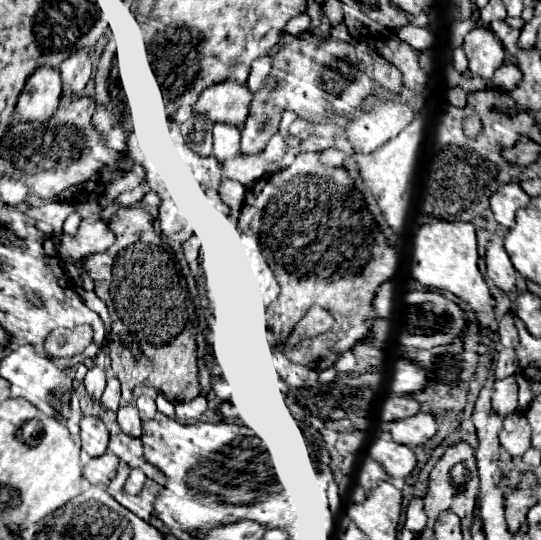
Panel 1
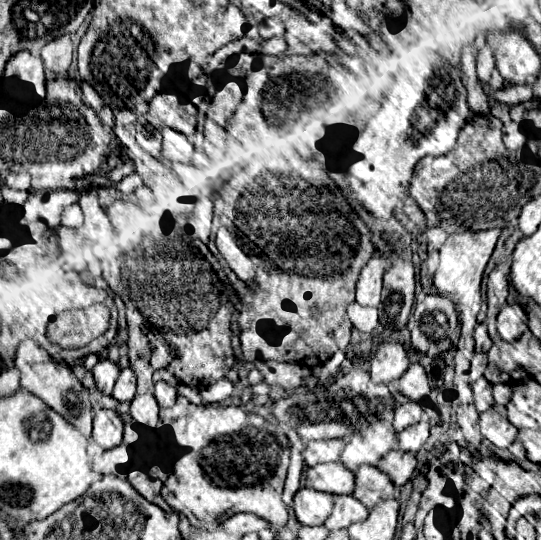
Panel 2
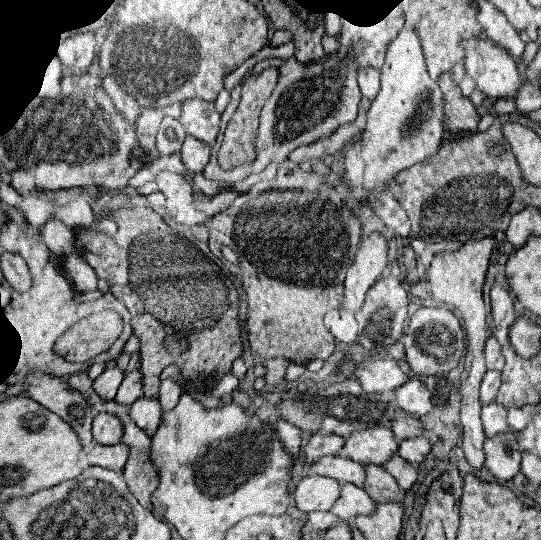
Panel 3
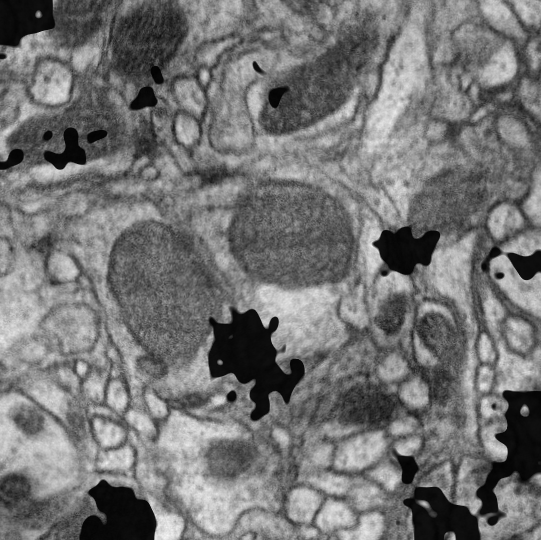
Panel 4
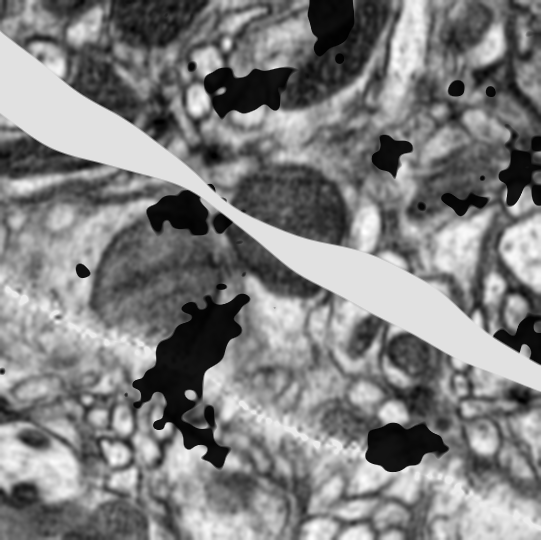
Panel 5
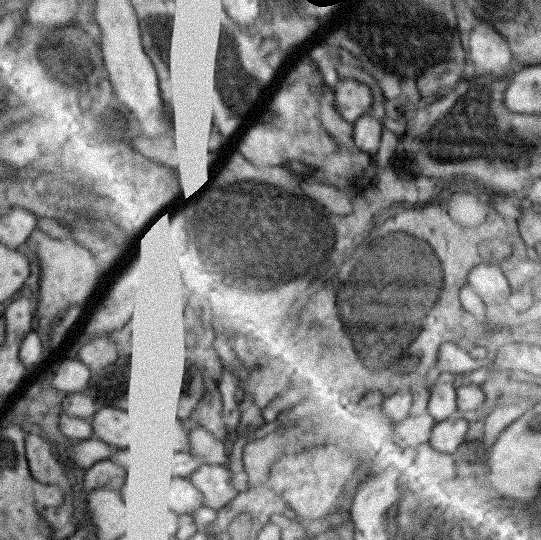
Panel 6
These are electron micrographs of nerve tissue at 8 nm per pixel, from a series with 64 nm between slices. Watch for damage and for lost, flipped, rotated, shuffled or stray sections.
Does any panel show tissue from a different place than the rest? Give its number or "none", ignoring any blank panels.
none

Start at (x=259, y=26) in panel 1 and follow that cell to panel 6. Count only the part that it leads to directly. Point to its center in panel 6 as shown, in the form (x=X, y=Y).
(x=371, y=7)

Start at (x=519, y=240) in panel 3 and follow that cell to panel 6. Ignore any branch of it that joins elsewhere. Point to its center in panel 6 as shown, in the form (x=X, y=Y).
(x=12, y=229)

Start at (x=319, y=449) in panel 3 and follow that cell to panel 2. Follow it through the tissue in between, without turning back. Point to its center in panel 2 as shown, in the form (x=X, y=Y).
(x=318, y=451)

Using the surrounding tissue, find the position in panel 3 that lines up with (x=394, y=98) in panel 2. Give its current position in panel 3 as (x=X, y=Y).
(x=379, y=117)

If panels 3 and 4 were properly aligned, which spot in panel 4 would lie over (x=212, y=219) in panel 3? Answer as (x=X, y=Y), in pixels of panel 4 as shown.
(x=210, y=211)

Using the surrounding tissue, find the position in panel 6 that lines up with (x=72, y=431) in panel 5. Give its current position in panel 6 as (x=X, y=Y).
(x=497, y=414)

